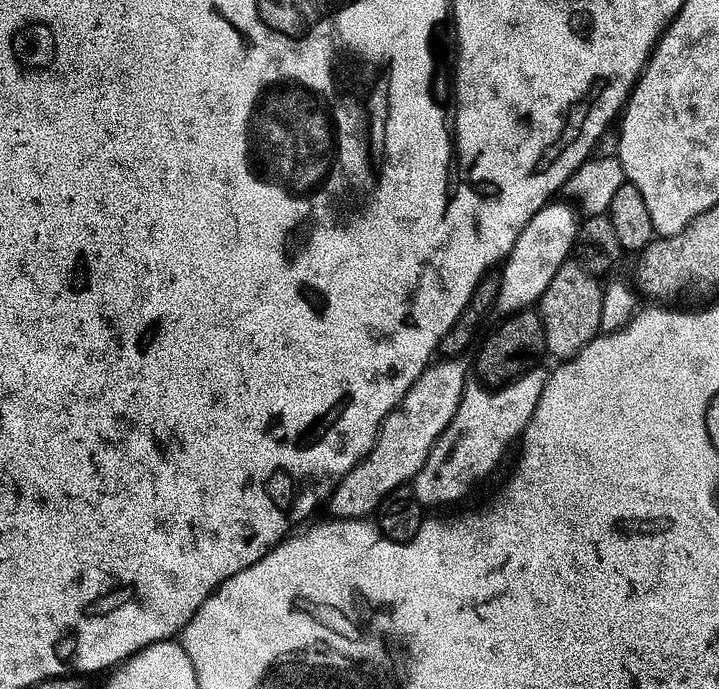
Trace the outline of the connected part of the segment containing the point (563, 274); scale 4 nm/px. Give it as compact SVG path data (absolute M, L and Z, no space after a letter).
M579 262L566 263L562 266L562 270L558 270L554 282L550 282L550 290L546 290L538 305L544 323L543 347L548 348L550 355L557 356L557 361L574 359L578 354L582 354L582 350L586 350L586 346L590 346L592 340L601 335L604 292L605 285Z

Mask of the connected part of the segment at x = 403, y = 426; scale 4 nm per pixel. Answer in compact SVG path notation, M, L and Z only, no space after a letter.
M444 358L439 362L433 363L429 366L424 373L418 378L418 382L414 382L414 386L410 391L406 394L406 398L399 404L392 413L390 413L383 424L380 425L380 436L376 439L376 445L372 447L372 452L368 457L366 457L356 468L354 471L350 473L349 476L345 476L343 483L340 484L340 487L336 489L335 492L332 493L332 499L328 501L326 508L335 519L338 520L368 520L369 518L375 517L377 513L381 511L381 505L385 500L388 499L388 496L394 494L400 488L407 488L409 485L415 481L416 475L424 469L426 466L426 462L430 458L430 454L434 450L434 446L438 442L438 438L442 438L442 434L447 430L450 426L450 422L454 420L454 414L458 412L458 406L462 404L462 398L464 397L464 391L468 389L468 385L470 383L470 377L468 377L468 368L470 372L470 364L467 364L467 359L464 358Z

